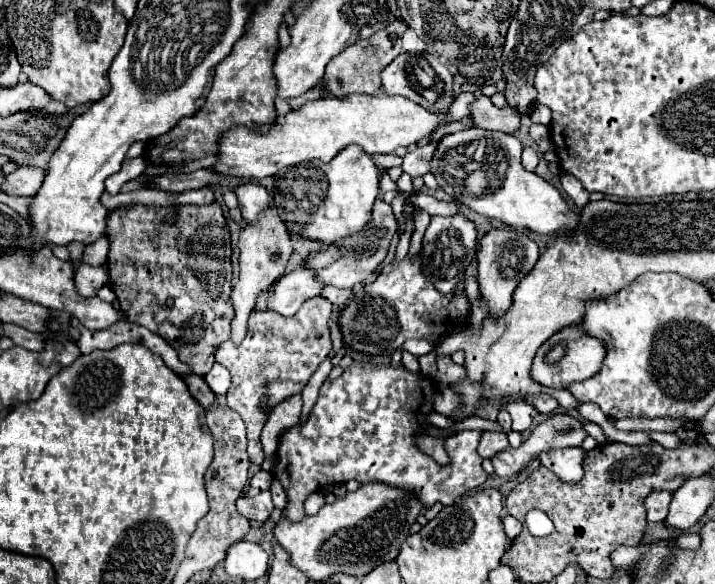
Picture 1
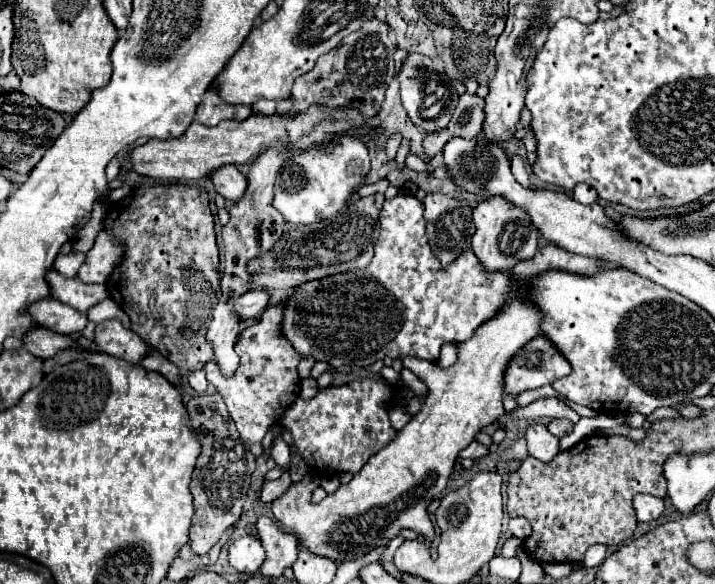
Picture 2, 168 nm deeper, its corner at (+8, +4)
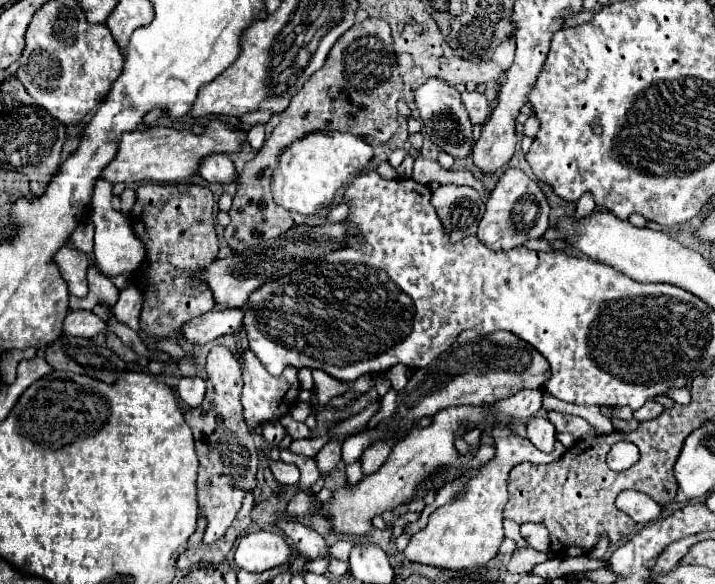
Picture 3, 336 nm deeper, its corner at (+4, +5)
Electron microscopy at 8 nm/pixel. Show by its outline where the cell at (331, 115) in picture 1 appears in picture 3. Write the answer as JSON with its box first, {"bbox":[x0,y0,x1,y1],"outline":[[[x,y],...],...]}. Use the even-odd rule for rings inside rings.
{"bbox":[103,121,247,183],"outline":[[[209,121],[201,135],[191,131],[179,131],[171,127],[151,127],[151,129],[137,129],[133,133],[123,133],[121,145],[117,149],[115,159],[103,169],[105,179],[111,183],[131,183],[131,181],[157,181],[157,183],[171,183],[171,181],[187,181],[199,169],[199,163],[209,157],[211,153],[241,153],[243,145],[247,143],[247,133],[239,127],[233,127],[225,121]]]}

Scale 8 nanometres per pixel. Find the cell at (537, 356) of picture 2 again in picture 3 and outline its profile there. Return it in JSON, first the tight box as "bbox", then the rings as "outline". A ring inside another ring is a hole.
{"bbox":[395,331,551,435],"outline":[[[463,331],[455,343],[441,353],[431,365],[417,369],[397,395],[397,413],[401,427],[395,435],[403,435],[413,427],[413,421],[423,415],[435,415],[443,407],[451,405],[481,405],[495,403],[515,395],[519,389],[543,389],[551,377],[551,367],[543,355],[527,341],[515,337],[509,331],[495,331],[479,335],[475,331]]]}

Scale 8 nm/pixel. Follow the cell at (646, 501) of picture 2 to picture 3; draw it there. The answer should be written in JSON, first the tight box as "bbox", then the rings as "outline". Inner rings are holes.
{"bbox":[615,491,661,523],"outline":[[[621,491],[615,505],[635,523],[649,523],[661,515],[661,505],[641,491]]]}

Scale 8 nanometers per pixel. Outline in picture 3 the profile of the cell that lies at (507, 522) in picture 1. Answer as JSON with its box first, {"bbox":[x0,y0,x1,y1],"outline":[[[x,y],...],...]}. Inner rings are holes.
{"bbox":[521,523,549,553],"outline":[[[523,523],[521,525],[521,535],[529,543],[529,547],[549,553],[549,533],[547,533],[547,529],[543,529],[543,525]]]}

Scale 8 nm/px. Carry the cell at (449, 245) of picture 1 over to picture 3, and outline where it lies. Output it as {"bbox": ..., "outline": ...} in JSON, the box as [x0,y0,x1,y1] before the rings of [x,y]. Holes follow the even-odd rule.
{"bbox":[431,185,485,241],"outline":[[[439,185],[433,191],[431,205],[443,223],[449,241],[461,241],[477,233],[479,219],[485,213],[485,203],[473,187]]]}

